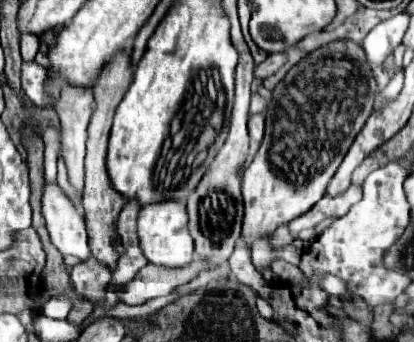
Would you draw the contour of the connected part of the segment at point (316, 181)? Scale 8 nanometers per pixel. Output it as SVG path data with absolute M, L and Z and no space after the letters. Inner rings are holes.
M352 40L330 42L316 48L288 70L284 80L272 90L272 102L266 110L266 134L256 152L252 164L242 176L244 196L244 226L242 236L252 242L256 238L268 238L276 226L290 222L292 218L308 212L324 194L326 186L340 166L344 154L352 146L356 134L372 114L376 96L376 80L364 58L364 48Z

